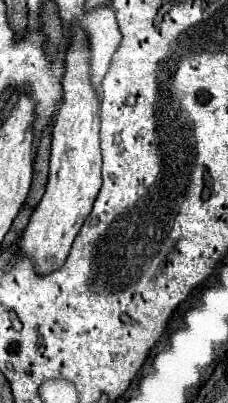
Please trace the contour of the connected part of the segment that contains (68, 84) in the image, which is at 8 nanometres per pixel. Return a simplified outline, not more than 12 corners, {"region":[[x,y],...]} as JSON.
{"region":[[74,22],[46,194],[18,250],[58,270],[102,186],[100,98]]}

